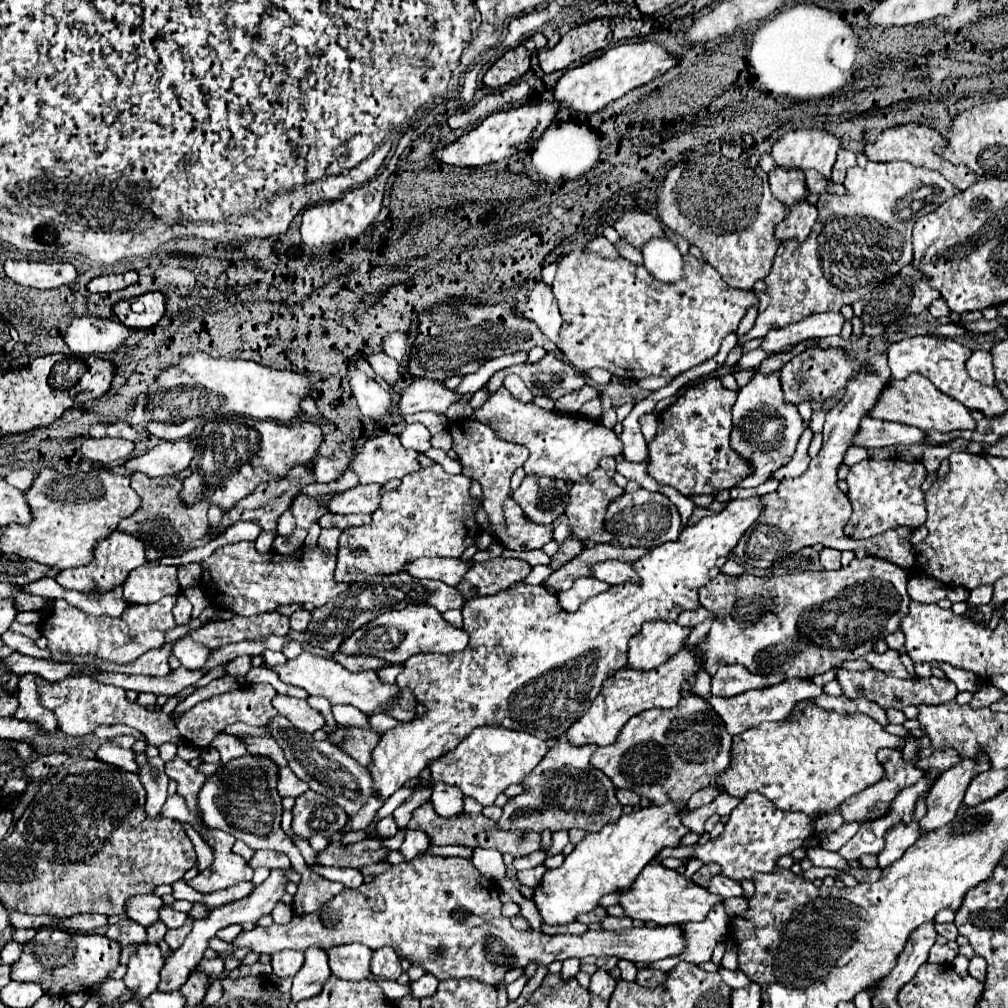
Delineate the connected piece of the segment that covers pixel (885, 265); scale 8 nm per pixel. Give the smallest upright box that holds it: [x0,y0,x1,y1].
[724,161,954,365]

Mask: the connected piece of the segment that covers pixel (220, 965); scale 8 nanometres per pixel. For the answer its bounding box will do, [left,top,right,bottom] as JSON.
[196,957,224,977]

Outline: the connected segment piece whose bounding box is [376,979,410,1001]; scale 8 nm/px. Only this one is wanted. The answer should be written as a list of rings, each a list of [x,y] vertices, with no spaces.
[[[376,979],[376,983],[380,983],[380,987],[384,989],[384,995],[390,1001],[394,999],[402,999],[406,993],[408,993],[408,985],[400,985],[398,981],[384,981],[384,979]]]

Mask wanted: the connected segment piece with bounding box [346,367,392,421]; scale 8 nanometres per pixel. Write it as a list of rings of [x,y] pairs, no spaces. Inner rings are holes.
[[[352,367],[348,371],[348,383],[350,389],[358,401],[360,411],[366,417],[372,417],[374,421],[382,421],[382,417],[390,411],[392,407],[392,397],[388,391],[384,391],[372,377],[362,373],[360,369]]]

